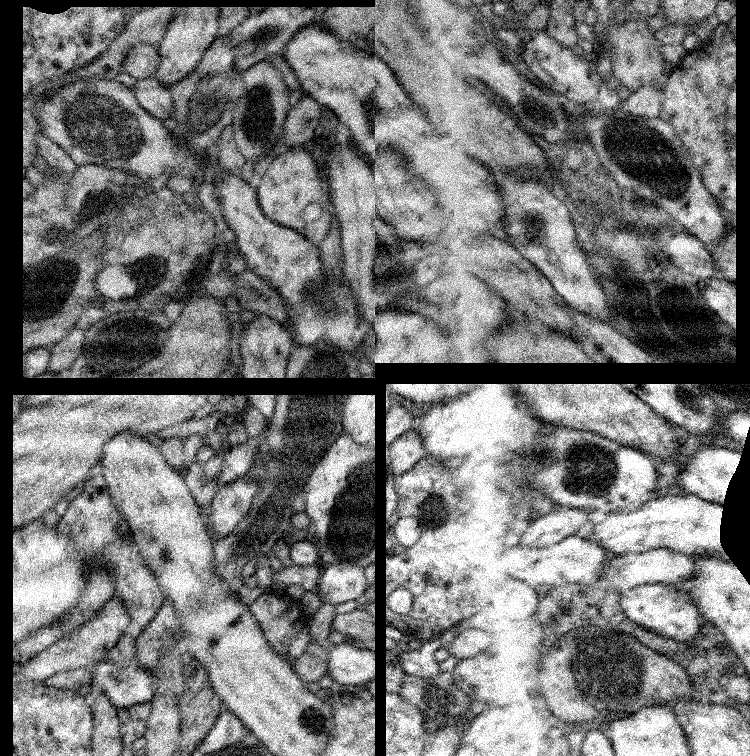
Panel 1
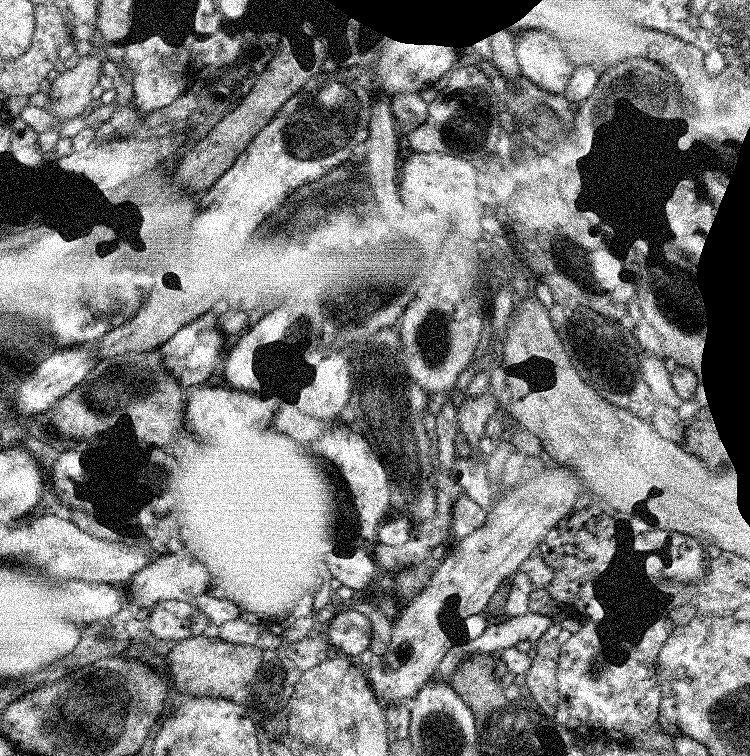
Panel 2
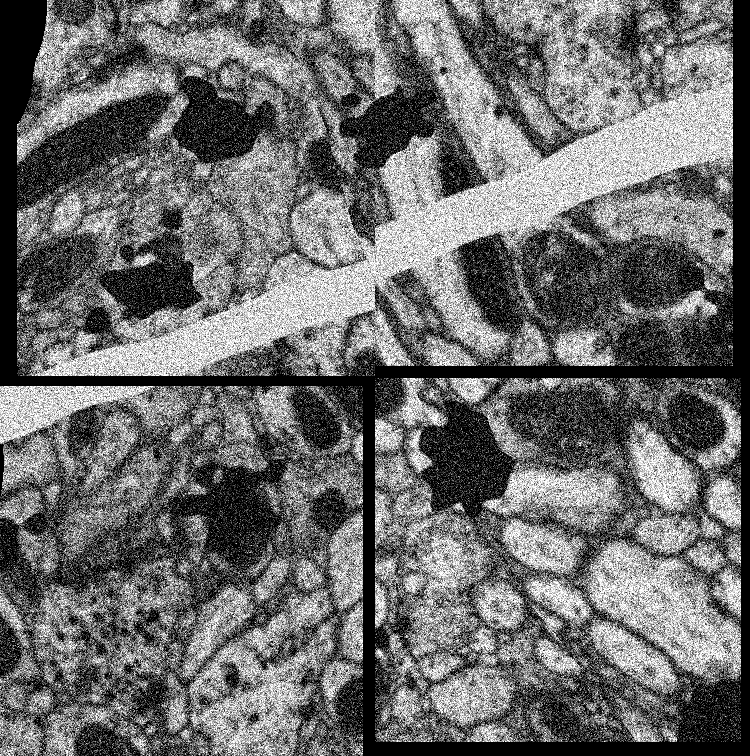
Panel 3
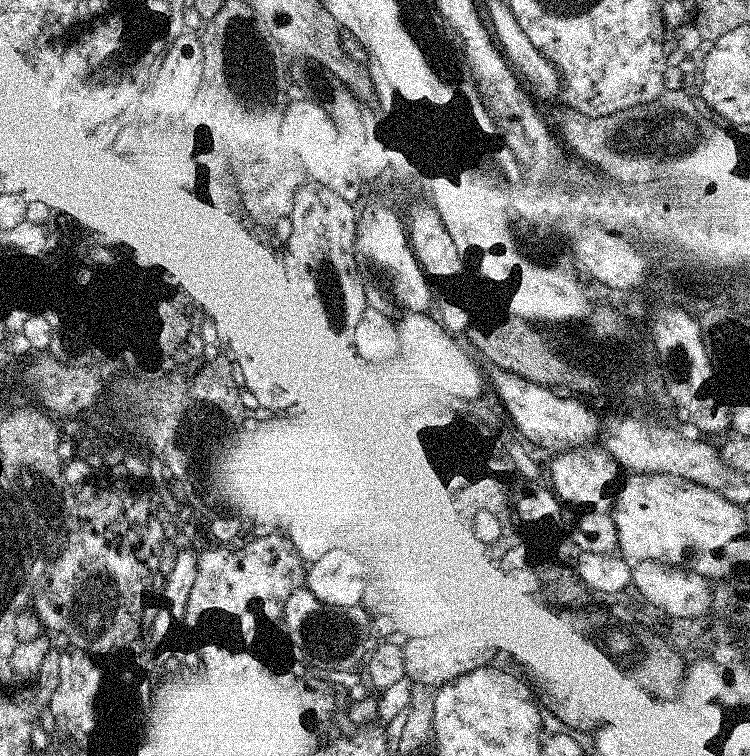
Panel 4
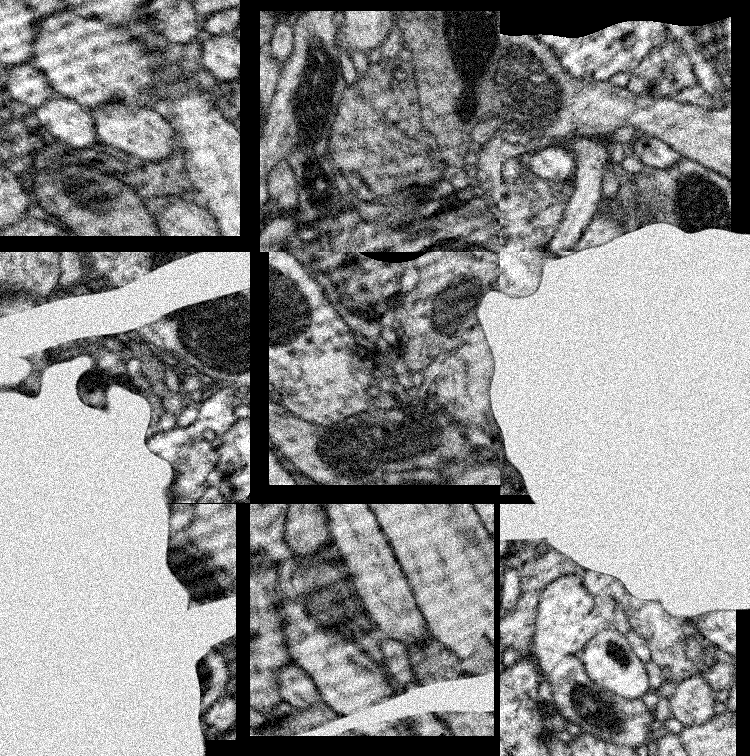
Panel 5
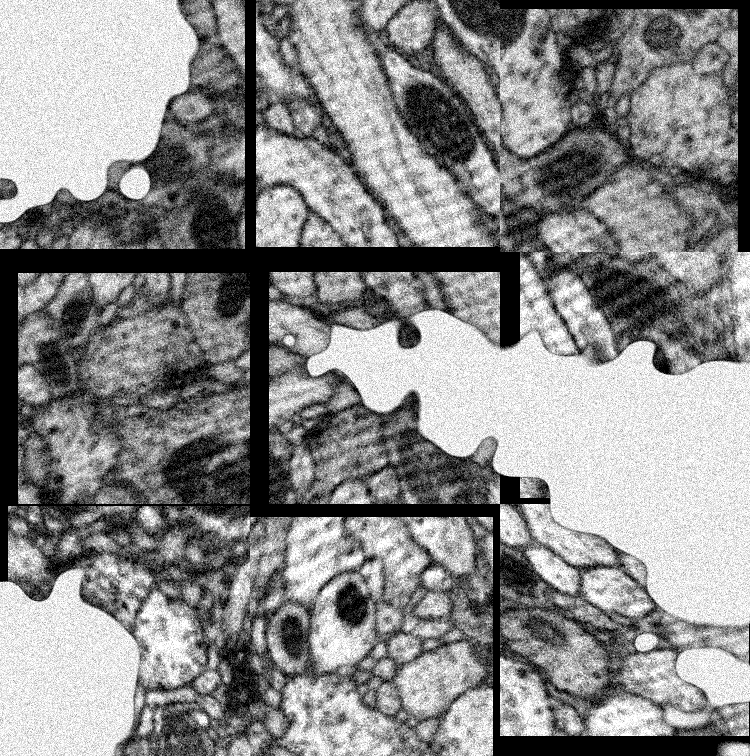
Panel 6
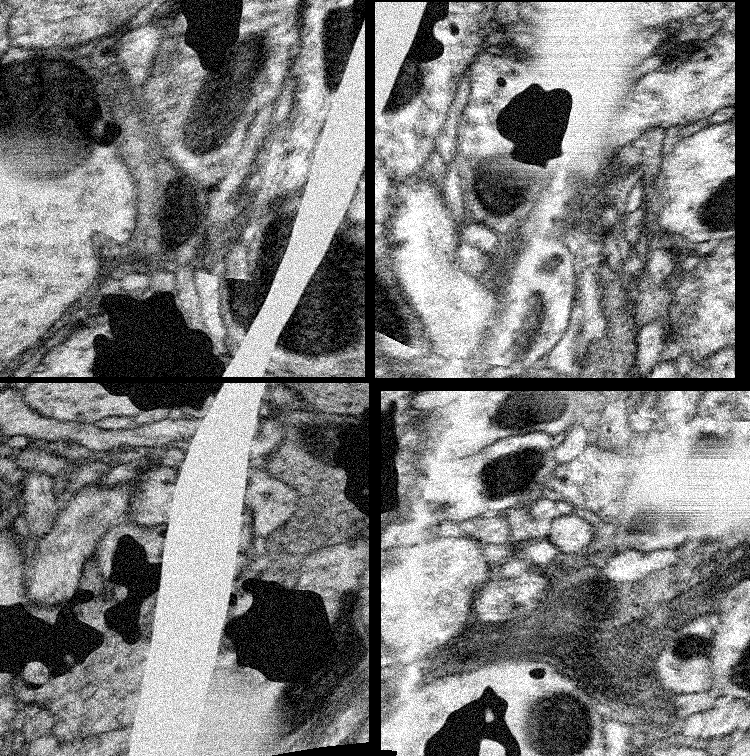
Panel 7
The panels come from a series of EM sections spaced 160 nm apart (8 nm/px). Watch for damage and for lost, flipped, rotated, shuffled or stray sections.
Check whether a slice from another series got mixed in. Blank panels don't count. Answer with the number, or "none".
7

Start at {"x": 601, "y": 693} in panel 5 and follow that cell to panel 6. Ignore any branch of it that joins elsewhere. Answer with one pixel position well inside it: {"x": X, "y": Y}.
{"x": 288, "y": 635}

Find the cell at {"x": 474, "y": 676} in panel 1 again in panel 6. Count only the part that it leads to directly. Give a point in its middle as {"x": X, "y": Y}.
{"x": 432, "y": 682}

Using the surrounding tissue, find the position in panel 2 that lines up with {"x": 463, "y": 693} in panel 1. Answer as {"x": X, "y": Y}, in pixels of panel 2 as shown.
{"x": 242, "y": 681}

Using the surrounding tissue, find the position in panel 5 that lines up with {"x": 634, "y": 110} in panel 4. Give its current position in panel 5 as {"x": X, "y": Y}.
{"x": 362, "y": 425}

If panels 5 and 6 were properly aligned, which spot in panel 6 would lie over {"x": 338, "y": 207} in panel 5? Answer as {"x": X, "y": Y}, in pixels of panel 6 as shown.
{"x": 89, "y": 410}

